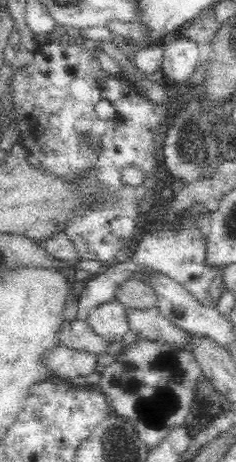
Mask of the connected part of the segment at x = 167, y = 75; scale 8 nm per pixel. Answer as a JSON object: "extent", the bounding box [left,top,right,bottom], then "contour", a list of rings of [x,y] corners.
{"extent":[162,34,199,83],"contour":[[[181,34],[166,38],[162,44],[162,73],[166,83],[185,83],[199,63],[198,43]]]}

